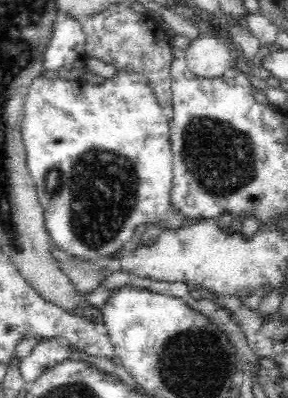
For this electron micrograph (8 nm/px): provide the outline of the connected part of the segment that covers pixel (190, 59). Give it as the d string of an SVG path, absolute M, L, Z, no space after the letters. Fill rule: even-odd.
M215 33L202 34L184 52L187 70L202 79L223 77L235 64L233 48L225 45Z

